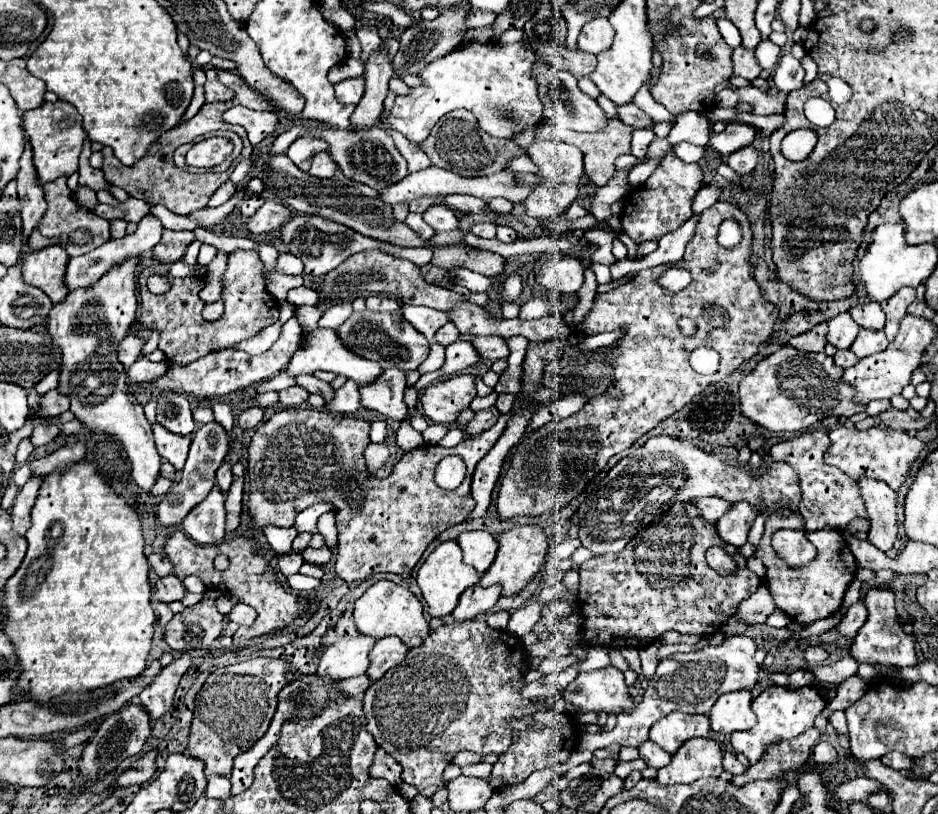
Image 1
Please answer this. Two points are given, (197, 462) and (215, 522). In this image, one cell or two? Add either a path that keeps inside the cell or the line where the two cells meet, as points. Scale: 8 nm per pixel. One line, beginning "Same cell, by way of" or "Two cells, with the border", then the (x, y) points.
Two cells, with the border (179, 528), (183, 520), (189, 515), (189, 512), (192, 512), (193, 508), (197, 507), (197, 504), (201, 505), (216, 485)

